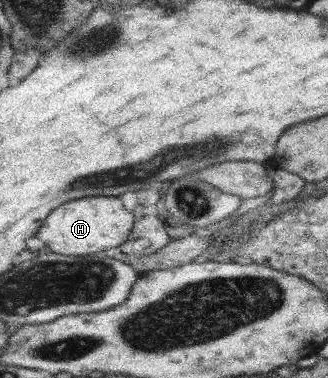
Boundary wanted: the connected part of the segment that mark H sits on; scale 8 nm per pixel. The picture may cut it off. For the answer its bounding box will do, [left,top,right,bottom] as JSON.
[39,197,135,256]

